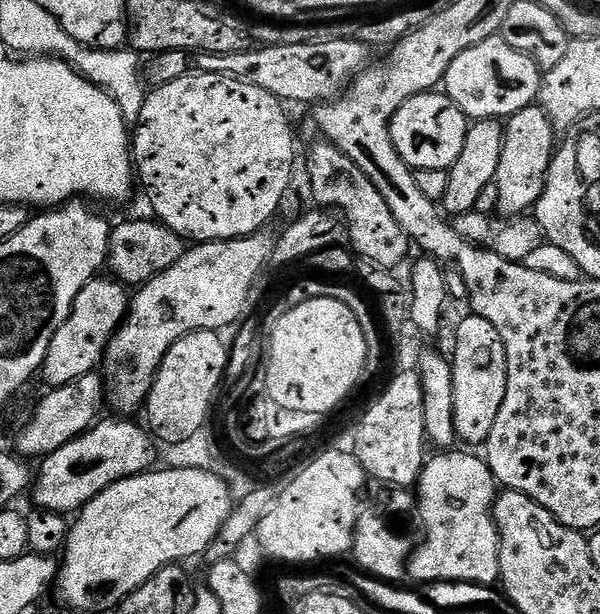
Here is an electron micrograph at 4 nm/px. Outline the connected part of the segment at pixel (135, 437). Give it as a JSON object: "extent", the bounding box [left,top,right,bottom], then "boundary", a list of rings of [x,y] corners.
{"extent":[32,420,151,515],"boundary":[[[99,420],[76,439],[64,443],[64,447],[41,458],[39,465],[42,466],[36,469],[36,476],[32,481],[33,504],[37,508],[63,515],[77,514],[112,483],[145,473],[151,468],[151,434],[141,424],[133,425],[130,422],[133,420],[114,420],[118,421]]]}

